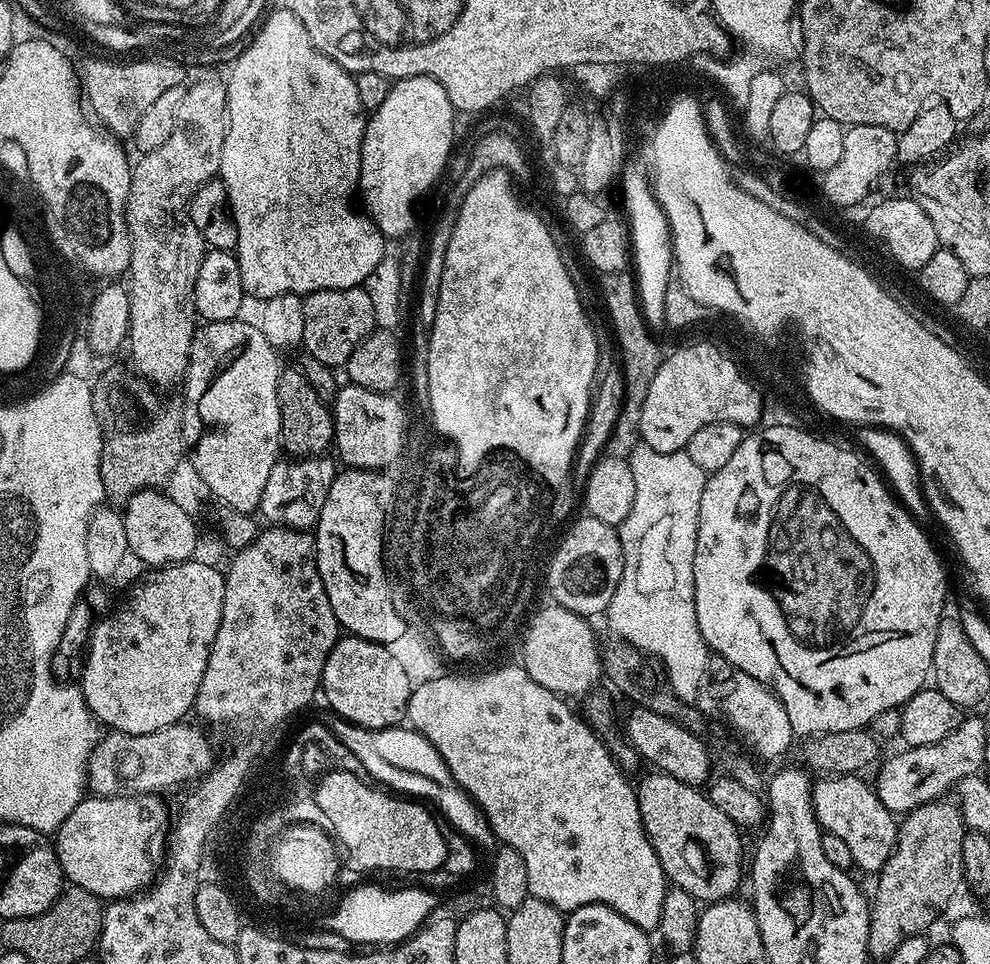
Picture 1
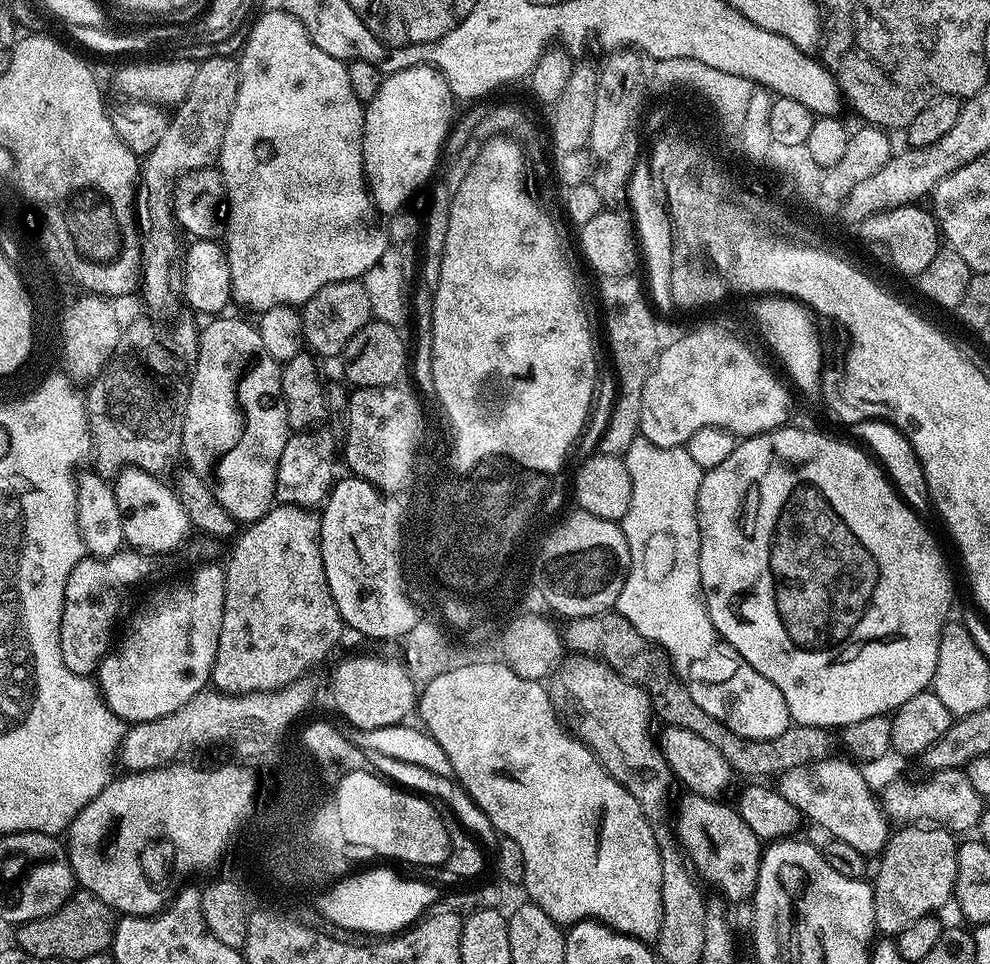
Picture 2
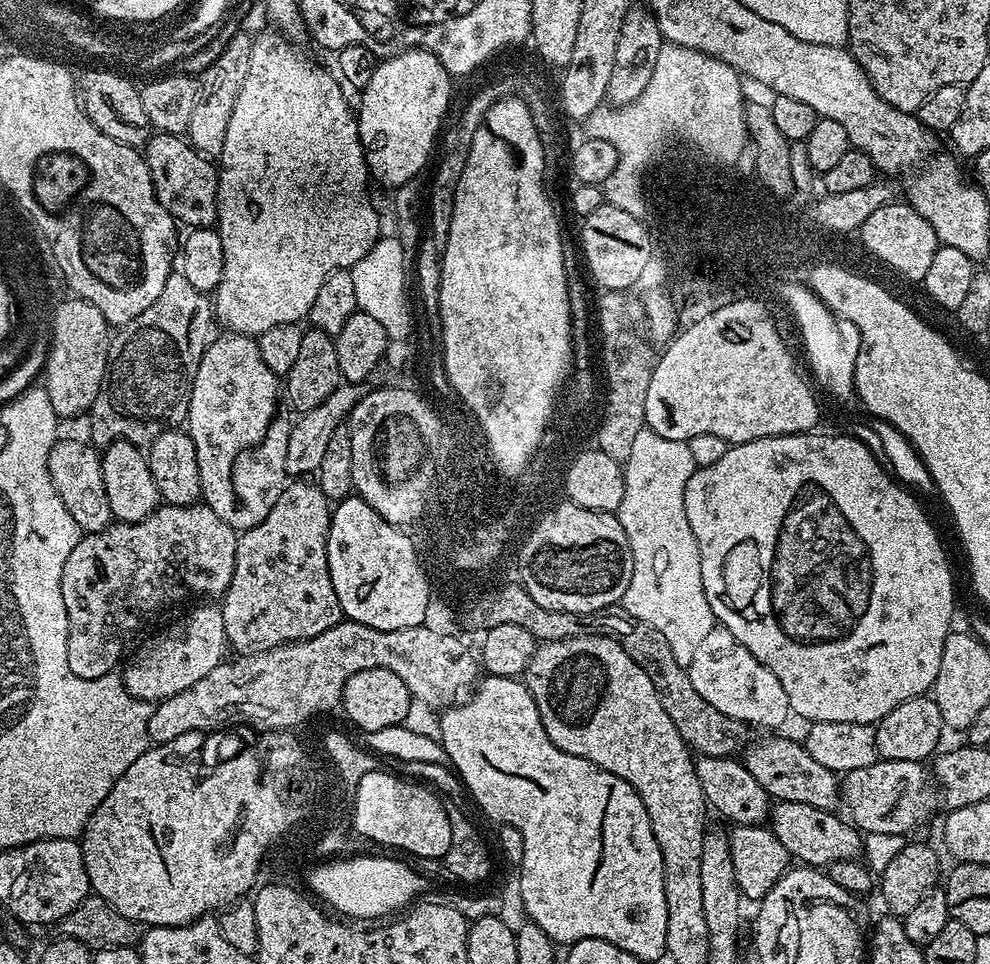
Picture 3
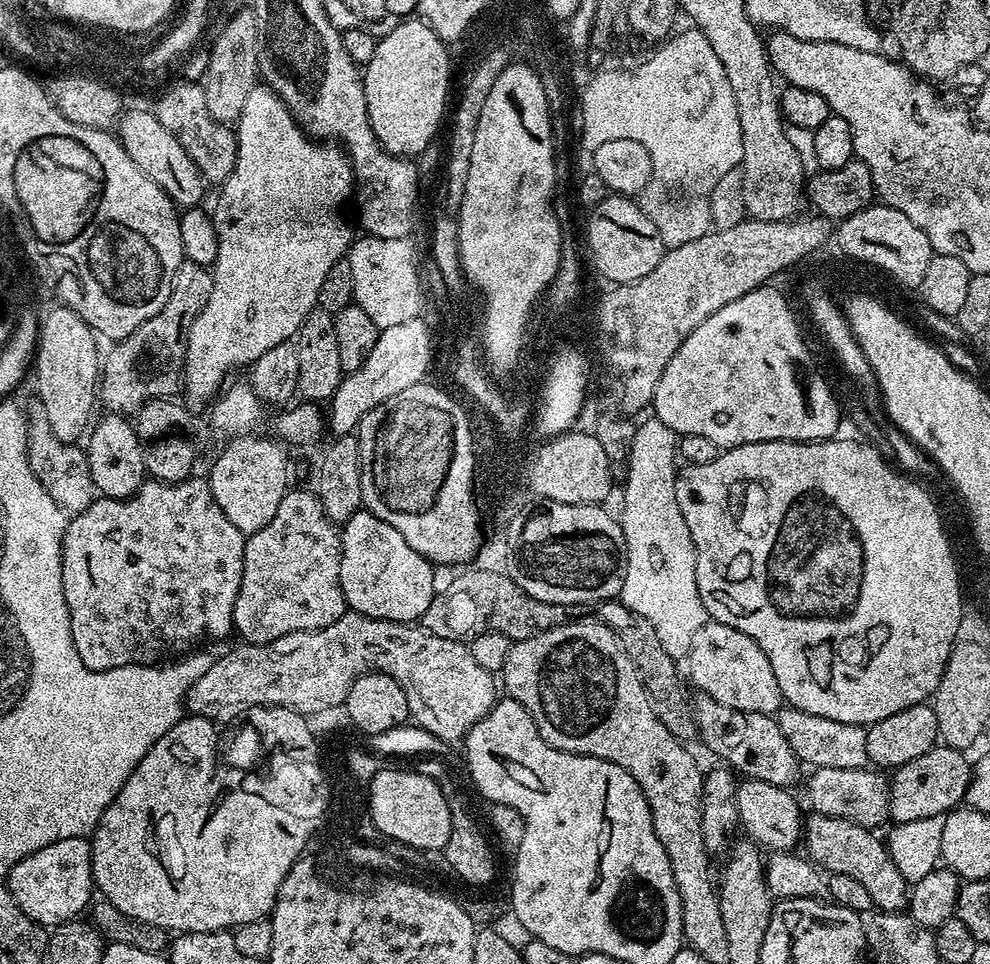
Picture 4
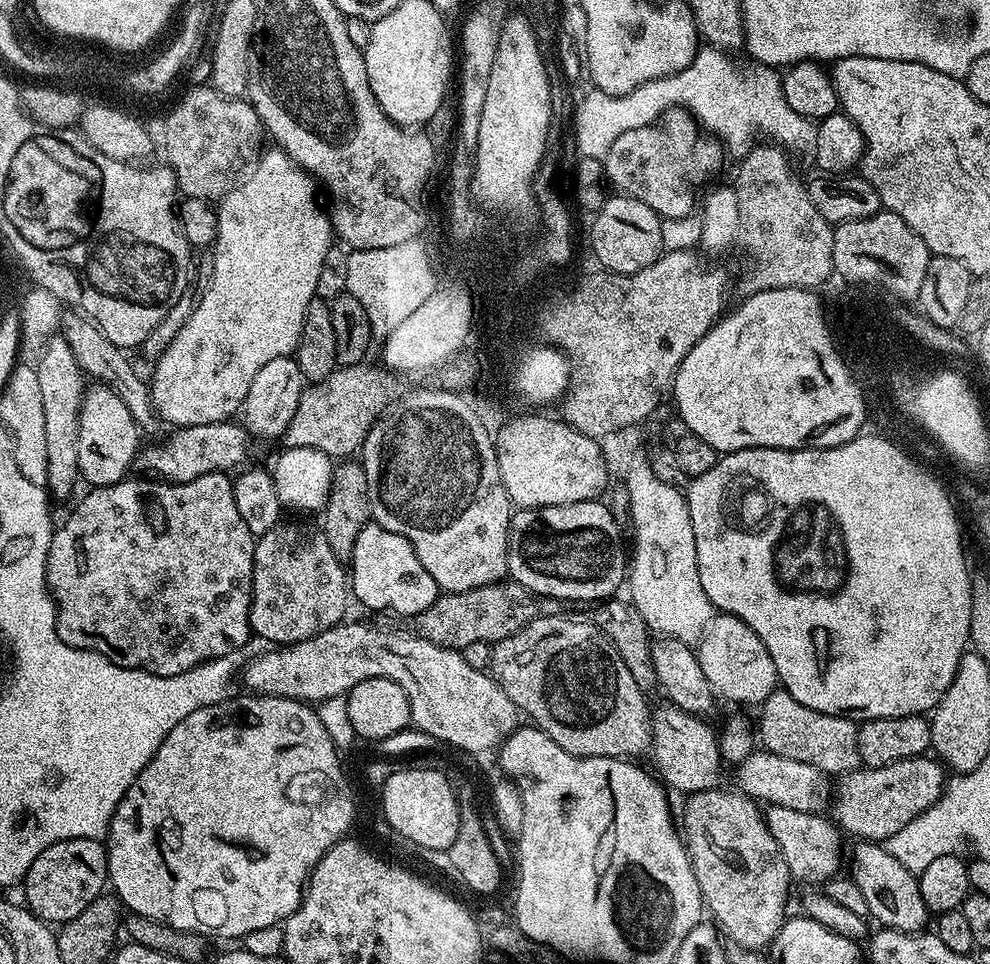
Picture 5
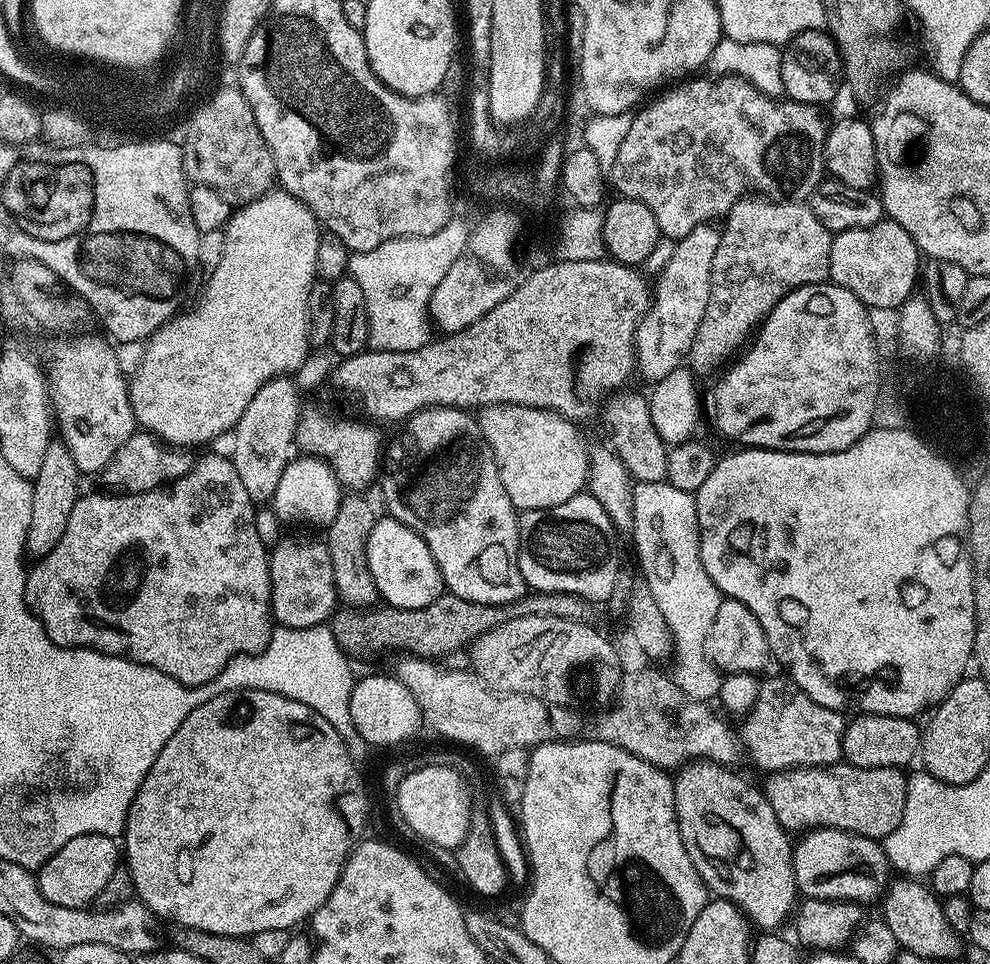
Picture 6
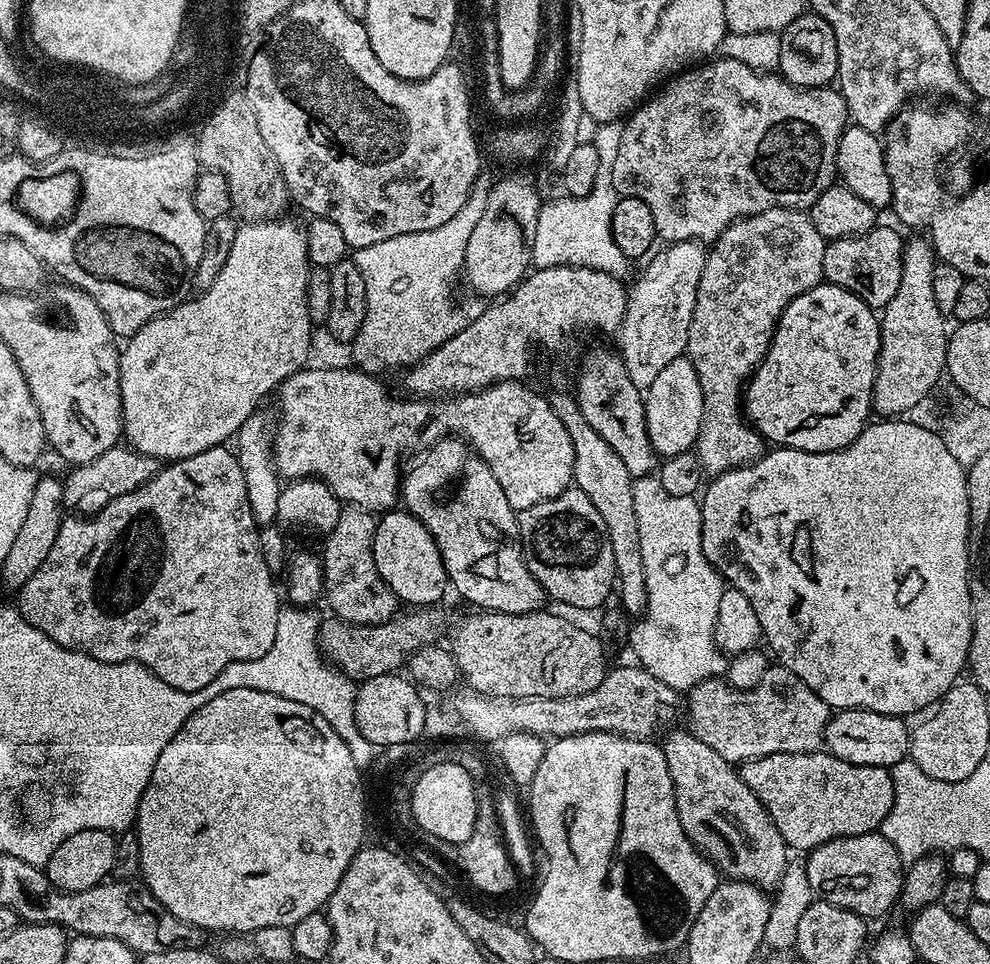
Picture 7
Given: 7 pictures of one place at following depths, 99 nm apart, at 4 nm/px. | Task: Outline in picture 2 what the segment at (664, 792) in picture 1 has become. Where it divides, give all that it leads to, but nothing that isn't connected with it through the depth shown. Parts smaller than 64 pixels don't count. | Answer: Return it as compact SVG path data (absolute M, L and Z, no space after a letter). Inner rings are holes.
M684 794L676 820L674 816L674 831L691 867L720 888L719 893L725 901L748 902L756 893L762 842L756 837L754 830L750 830L739 811L733 805L731 808L730 805L723 804L724 802L720 798L711 800L705 796Z

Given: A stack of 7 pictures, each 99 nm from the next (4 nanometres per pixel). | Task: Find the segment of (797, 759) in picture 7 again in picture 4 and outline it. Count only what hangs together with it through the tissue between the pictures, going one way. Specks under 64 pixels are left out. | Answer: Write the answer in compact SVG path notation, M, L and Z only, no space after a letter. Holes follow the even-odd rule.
M937 746L926 750L922 758L906 762L891 773L888 785L888 815L897 824L918 822L926 818L944 816L951 808L965 803L973 765L959 748Z

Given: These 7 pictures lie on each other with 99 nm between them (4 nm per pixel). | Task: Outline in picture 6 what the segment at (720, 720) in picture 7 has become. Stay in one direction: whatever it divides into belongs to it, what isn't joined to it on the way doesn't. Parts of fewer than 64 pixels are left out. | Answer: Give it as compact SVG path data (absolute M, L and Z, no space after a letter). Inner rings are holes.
M779 675L761 683L758 702L742 722L743 747L744 744L748 747L758 767L769 768L772 774L790 768L824 768L828 764L841 763L845 717L826 706L818 706L818 702L787 675Z

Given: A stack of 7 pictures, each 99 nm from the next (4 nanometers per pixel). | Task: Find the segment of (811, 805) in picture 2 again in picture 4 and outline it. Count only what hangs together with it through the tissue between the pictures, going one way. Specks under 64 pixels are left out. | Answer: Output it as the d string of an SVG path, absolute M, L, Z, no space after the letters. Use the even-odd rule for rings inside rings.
M703 694L693 695L690 703L699 743L704 743L720 759L717 761L749 780L770 782L779 788L793 787L792 783L802 769L802 764L797 760L790 742L786 742L786 734L782 734L779 719L775 715L739 712Z

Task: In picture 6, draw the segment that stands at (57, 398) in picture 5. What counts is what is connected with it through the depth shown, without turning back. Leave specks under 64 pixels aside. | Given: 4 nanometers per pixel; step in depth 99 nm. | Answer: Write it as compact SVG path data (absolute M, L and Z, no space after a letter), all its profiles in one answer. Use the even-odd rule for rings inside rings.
M54 438L46 446L46 455L42 458L42 470L31 481L32 501L30 502L30 530L28 531L27 551L33 557L45 556L54 546L58 546L58 538L66 531L66 522L70 522L70 514L80 501L82 474L74 462L74 454L64 445L60 438Z

